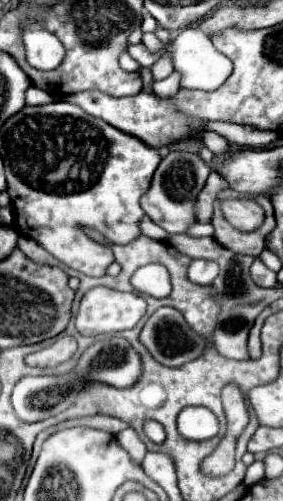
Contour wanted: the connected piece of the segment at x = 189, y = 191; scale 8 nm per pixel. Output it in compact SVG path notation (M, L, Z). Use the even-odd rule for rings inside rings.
M182 151L168 153L168 157L164 157L156 169L150 189L140 199L144 213L168 233L186 233L186 229L196 223L194 201L200 189L204 187L210 171L212 169L206 167L206 163L202 163L198 155L182 153Z

